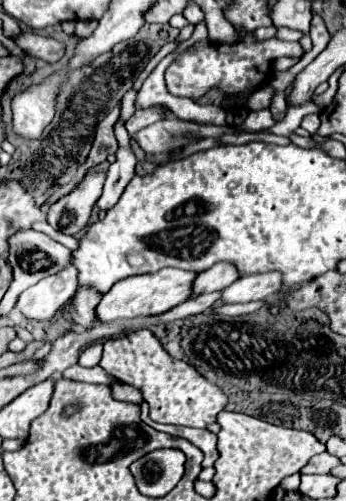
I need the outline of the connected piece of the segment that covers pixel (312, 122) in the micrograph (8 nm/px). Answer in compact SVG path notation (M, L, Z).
M319 114L307 115L301 122L301 127L307 130L311 136L317 133L317 130L321 124Z

